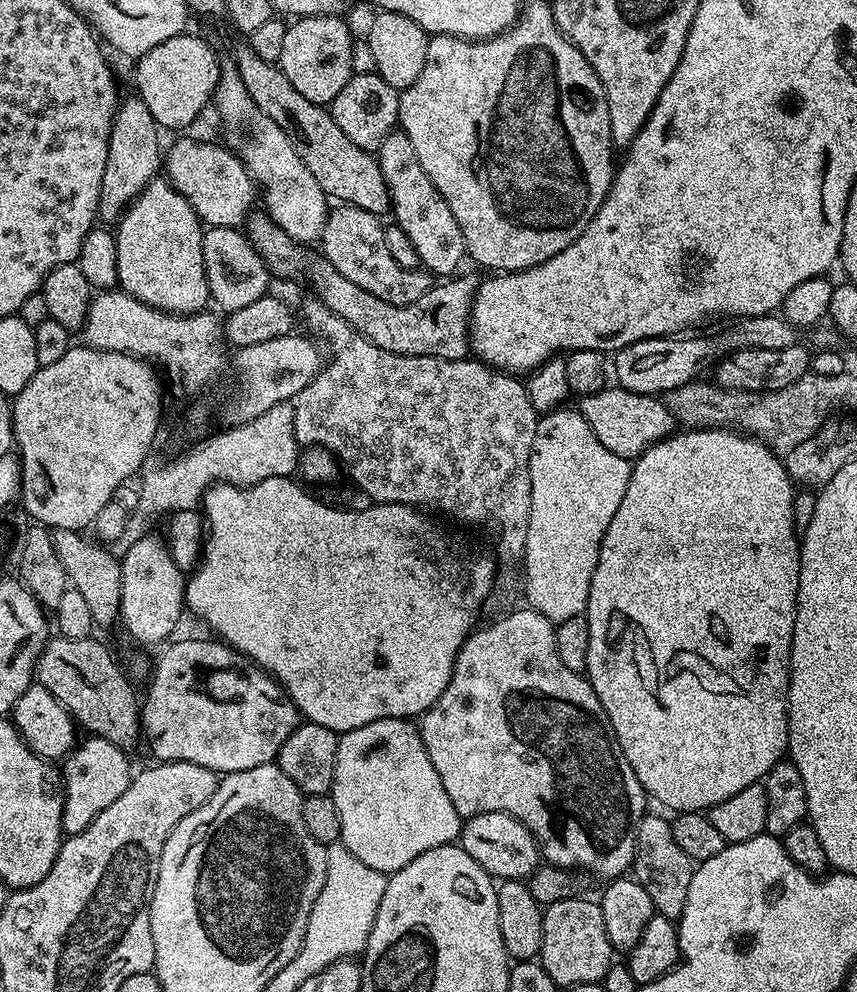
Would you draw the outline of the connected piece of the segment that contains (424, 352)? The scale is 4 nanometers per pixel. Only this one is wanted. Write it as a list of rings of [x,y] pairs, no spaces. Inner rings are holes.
[[[256,210],[246,221],[246,235],[254,250],[264,259],[269,273],[273,277],[281,276],[284,280],[296,280],[300,275],[308,279],[311,291],[334,314],[346,318],[362,338],[374,342],[382,350],[390,350],[403,356],[433,356],[447,360],[462,360],[470,352],[470,321],[472,319],[472,299],[476,297],[477,277],[460,276],[433,283],[432,288],[418,302],[406,306],[394,306],[370,290],[362,290],[350,278],[342,278],[332,263],[323,255],[311,256],[305,245],[299,244],[282,226],[269,218],[267,211]],[[460,276],[460,277],[459,277]],[[457,279],[457,280],[456,280]]]

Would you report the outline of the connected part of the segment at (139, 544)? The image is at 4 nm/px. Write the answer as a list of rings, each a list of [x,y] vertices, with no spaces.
[[[149,534],[133,539],[124,556],[122,552],[120,560],[122,598],[119,623],[124,624],[129,638],[140,644],[156,644],[164,639],[167,641],[180,620],[180,611],[183,613],[186,608],[185,573],[181,572],[180,567],[170,558],[167,543],[159,535],[156,536]]]

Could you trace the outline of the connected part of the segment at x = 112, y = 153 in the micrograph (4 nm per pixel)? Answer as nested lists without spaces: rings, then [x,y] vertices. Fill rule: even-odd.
[[[129,94],[125,100],[123,97],[117,103],[106,150],[106,170],[102,170],[101,190],[98,194],[98,216],[101,221],[119,221],[137,194],[157,177],[162,168],[160,135],[162,132],[154,122],[154,114],[146,110],[146,102],[142,102],[140,96]]]

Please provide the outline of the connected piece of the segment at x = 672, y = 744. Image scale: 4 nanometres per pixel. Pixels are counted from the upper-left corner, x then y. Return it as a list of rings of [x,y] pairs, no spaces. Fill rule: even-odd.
[[[693,428],[693,429],[691,429],[691,430],[680,430],[680,431],[677,431],[677,432],[676,432],[676,433],[675,433],[675,434],[671,434],[671,435],[669,435],[669,436],[668,436],[668,437],[667,437],[667,438],[666,438],[666,439],[664,439],[664,440],[659,440],[659,441],[658,441],[658,442],[657,442],[657,444],[651,444],[651,446],[649,446],[649,447],[648,447],[648,449],[647,449],[647,450],[645,450],[645,452],[644,452],[644,453],[642,453],[642,455],[641,455],[641,456],[639,456],[639,457],[638,457],[638,458],[637,458],[637,459],[636,459],[636,460],[635,460],[635,461],[634,461],[634,463],[633,463],[633,464],[632,464],[632,473],[631,473],[631,474],[630,474],[630,486],[626,486],[626,495],[624,495],[624,497],[622,497],[622,502],[621,502],[621,504],[620,504],[620,505],[619,505],[619,506],[618,506],[618,511],[617,511],[617,512],[616,512],[616,513],[614,513],[614,518],[610,518],[610,526],[606,526],[606,534],[605,534],[605,535],[604,535],[604,537],[603,537],[603,538],[602,538],[602,546],[601,546],[601,547],[600,547],[600,553],[599,553],[599,554],[598,554],[598,566],[597,566],[597,567],[596,567],[596,569],[595,569],[595,570],[594,570],[594,578],[593,578],[593,579],[592,579],[592,581],[591,581],[591,582],[590,582],[590,598],[589,598],[589,599],[588,599],[588,611],[587,611],[587,613],[586,613],[586,615],[587,615],[587,617],[588,617],[588,625],[589,625],[589,626],[590,626],[590,650],[589,650],[589,651],[588,651],[588,666],[587,666],[587,669],[586,669],[586,675],[587,675],[587,678],[588,678],[588,680],[589,680],[589,681],[590,681],[590,683],[591,683],[591,684],[592,684],[592,689],[593,689],[593,690],[594,690],[594,694],[598,694],[598,702],[602,702],[602,710],[606,710],[606,718],[610,718],[610,726],[611,726],[611,727],[612,727],[612,729],[613,729],[613,730],[614,730],[614,734],[615,734],[615,735],[616,735],[616,741],[617,741],[617,742],[618,742],[618,746],[619,746],[619,747],[620,747],[620,749],[621,749],[621,750],[622,750],[622,754],[626,754],[626,762],[630,762],[630,770],[634,770],[634,774],[635,774],[635,775],[636,775],[636,777],[637,777],[637,778],[638,778],[638,782],[639,782],[639,783],[640,783],[640,785],[642,785],[642,786],[643,786],[643,788],[644,788],[644,791],[645,791],[645,793],[647,793],[647,795],[648,795],[648,796],[649,796],[649,797],[651,797],[651,799],[652,799],[652,796],[653,796],[653,798],[654,798],[654,799],[656,799],[656,800],[657,800],[657,802],[658,802],[658,803],[660,803],[660,804],[665,804],[665,806],[666,806],[666,807],[668,807],[668,808],[673,808],[673,810],[674,810],[674,811],[673,811],[673,813],[676,813],[676,814],[679,814],[679,813],[682,813],[682,812],[704,812],[704,811],[705,811],[705,810],[707,810],[707,809],[710,809],[710,808],[713,808],[713,807],[714,807],[714,806],[718,806],[718,802],[726,802],[726,798],[734,798],[734,794],[738,794],[738,790],[746,790],[746,786],[750,786],[750,785],[751,785],[751,784],[759,784],[759,783],[761,783],[761,781],[763,781],[763,779],[764,779],[764,777],[765,777],[765,776],[767,776],[767,775],[768,775],[768,771],[770,771],[770,769],[772,769],[772,767],[773,767],[773,766],[775,766],[775,764],[777,764],[777,762],[779,762],[779,760],[783,760],[783,759],[785,759],[785,756],[786,756],[786,753],[787,753],[787,750],[788,750],[788,673],[789,673],[789,671],[790,671],[790,669],[791,669],[791,666],[792,666],[792,639],[793,639],[793,638],[794,638],[794,622],[795,622],[795,621],[796,621],[796,599],[797,599],[797,598],[798,598],[798,578],[799,578],[799,577],[800,577],[800,546],[801,546],[801,543],[802,543],[802,540],[801,540],[801,537],[799,537],[799,536],[797,536],[797,534],[796,534],[796,530],[795,530],[795,524],[794,524],[794,502],[795,502],[795,496],[796,496],[796,494],[797,494],[797,493],[798,493],[798,492],[797,492],[797,489],[796,489],[796,488],[795,488],[795,487],[794,487],[794,483],[793,483],[793,480],[792,480],[792,479],[791,479],[791,477],[789,477],[789,476],[788,476],[788,472],[787,472],[787,470],[786,470],[786,468],[785,468],[785,461],[784,461],[784,460],[783,460],[783,459],[781,459],[781,457],[779,457],[779,456],[777,456],[777,455],[776,455],[776,453],[775,453],[775,452],[773,452],[773,451],[772,451],[772,449],[770,449],[770,448],[767,448],[767,447],[766,447],[766,445],[765,445],[765,444],[764,444],[764,443],[762,443],[762,441],[761,441],[761,440],[756,440],[756,439],[754,439],[754,438],[753,438],[753,436],[745,436],[745,435],[743,435],[743,434],[741,434],[741,433],[738,433],[738,432],[734,432],[734,431],[731,431],[731,430],[729,430],[729,429],[727,429],[727,428]]]

